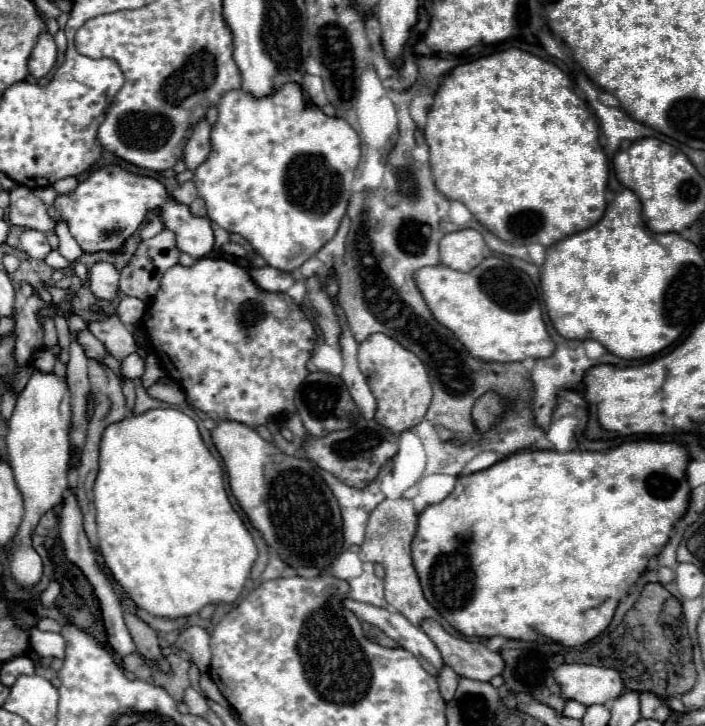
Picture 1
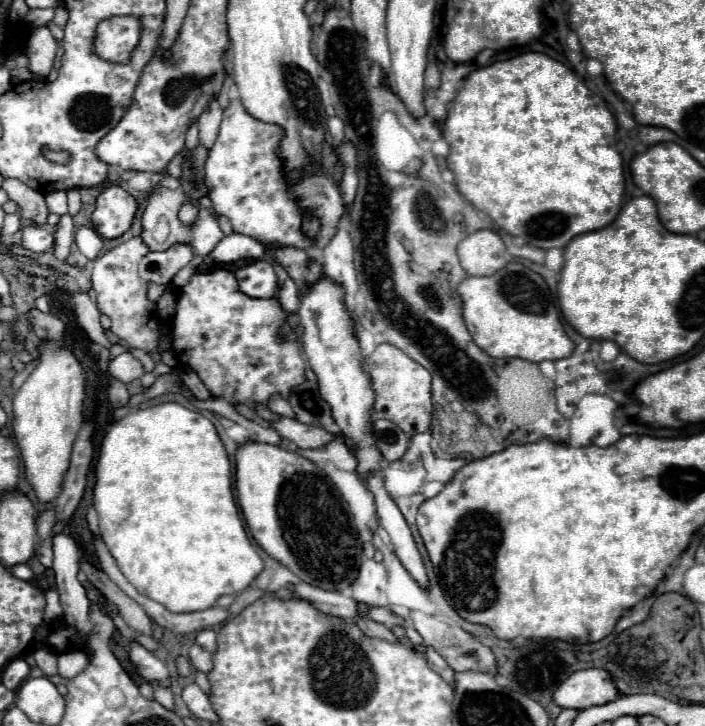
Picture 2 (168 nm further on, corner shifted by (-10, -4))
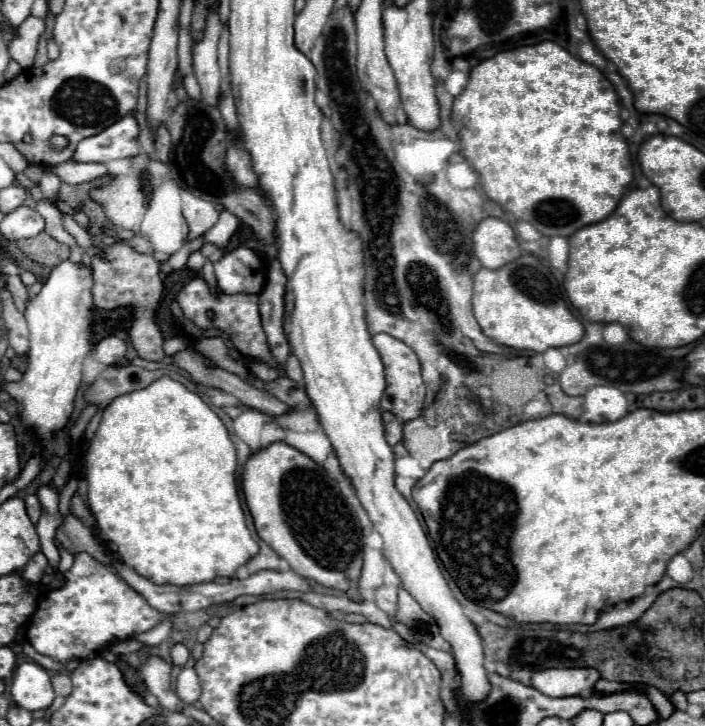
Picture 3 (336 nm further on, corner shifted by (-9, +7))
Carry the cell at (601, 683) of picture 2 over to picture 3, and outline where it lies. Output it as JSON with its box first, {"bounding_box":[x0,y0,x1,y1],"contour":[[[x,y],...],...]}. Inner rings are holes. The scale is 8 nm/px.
{"bounding_box":[532,667,600,697],"contour":[[[592,667],[546,669],[534,673],[532,685],[548,697],[572,697],[572,695],[592,693],[598,679],[600,673],[598,669]]]}

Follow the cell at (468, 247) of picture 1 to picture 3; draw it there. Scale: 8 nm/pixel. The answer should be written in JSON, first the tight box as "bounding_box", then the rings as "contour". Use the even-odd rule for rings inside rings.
{"bounding_box":[472,217,522,269],"contour":[[[496,217],[478,223],[472,233],[472,251],[486,269],[500,269],[506,261],[522,255],[512,227]]]}

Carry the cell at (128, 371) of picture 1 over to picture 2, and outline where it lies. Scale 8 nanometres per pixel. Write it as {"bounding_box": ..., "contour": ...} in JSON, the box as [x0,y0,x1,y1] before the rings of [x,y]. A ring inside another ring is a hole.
{"bounding_box":[107,352,143,384],"contour":[[[123,352],[119,354],[117,358],[109,360],[109,366],[107,366],[107,372],[115,378],[115,380],[121,380],[123,384],[139,378],[143,374],[143,366],[139,360],[135,360],[131,356],[131,352]]]}

